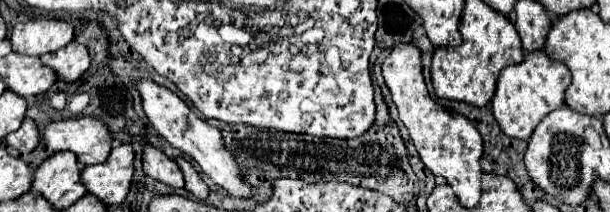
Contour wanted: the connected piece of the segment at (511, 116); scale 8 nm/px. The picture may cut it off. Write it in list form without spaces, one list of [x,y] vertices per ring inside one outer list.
[[[531,52],[525,54],[525,60],[517,66],[507,66],[499,80],[497,90],[491,100],[491,112],[497,124],[501,126],[503,134],[519,140],[529,140],[535,126],[551,112],[563,106],[565,90],[571,84],[569,70],[561,64],[551,60],[545,52]]]

